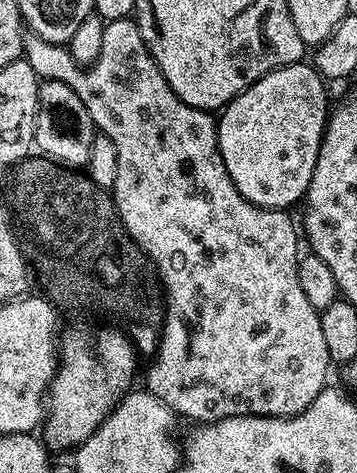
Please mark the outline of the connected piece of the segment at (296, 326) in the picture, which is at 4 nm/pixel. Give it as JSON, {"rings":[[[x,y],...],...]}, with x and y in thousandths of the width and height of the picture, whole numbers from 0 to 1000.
{"rings":[[[361,38],[356,42],[305,42],[291,55],[291,78],[286,80],[286,106],[275,114],[269,129],[244,142],[232,144],[216,135],[210,123],[202,121],[199,110],[179,97],[148,97],[140,89],[129,89],[98,72],[81,74],[67,87],[67,106],[62,112],[64,125],[78,129],[81,140],[95,148],[95,156],[109,163],[134,163],[176,178],[193,178],[207,192],[218,199],[218,207],[230,207],[230,216],[241,224],[241,233],[252,241],[258,260],[269,264],[272,273],[303,294],[308,300],[319,300],[319,309],[331,317],[331,376],[319,376],[319,393],[308,400],[314,419],[325,427],[325,450],[336,455],[336,467],[342,478],[364,495],[364,503],[375,503],[375,512],[395,529],[403,531],[406,543],[420,552],[423,564],[431,569],[434,581],[443,586],[451,603],[457,624],[471,624],[471,662],[454,668],[454,685],[459,677],[459,702],[454,693],[454,708],[443,719],[443,734],[437,751],[423,763],[426,770],[415,778],[415,812],[409,812],[412,827],[429,829],[440,841],[459,854],[473,854],[482,869],[493,873],[496,882],[515,884],[529,879],[532,886],[549,888],[560,896],[597,896],[602,888],[630,888],[633,884],[655,884],[658,879],[829,879],[840,871],[874,856],[880,841],[891,841],[891,833],[922,810],[919,803],[919,778],[924,780],[924,763],[919,759],[919,742],[913,740],[913,712],[902,708],[902,681],[896,679],[896,660],[885,658],[880,647],[871,645],[868,632],[857,626],[846,603],[838,596],[838,558],[846,541],[846,529],[829,518],[829,490],[835,499],[835,478],[818,469],[807,459],[810,450],[790,440],[737,440],[723,436],[711,427],[700,427],[683,412],[667,402],[667,393],[655,393],[655,385],[644,376],[644,368],[633,359],[633,342],[622,342],[622,326],[616,323],[616,302],[611,300],[611,283],[605,281],[605,266],[611,260],[608,247],[597,243],[591,235],[569,228],[538,228],[521,216],[510,216],[510,207],[499,207],[499,199],[487,199],[487,190],[465,173],[465,165],[454,156],[454,148],[443,148],[443,140],[431,131],[431,123],[420,114],[420,106],[409,97],[409,89],[398,80],[392,59],[381,51],[378,40]]]}

